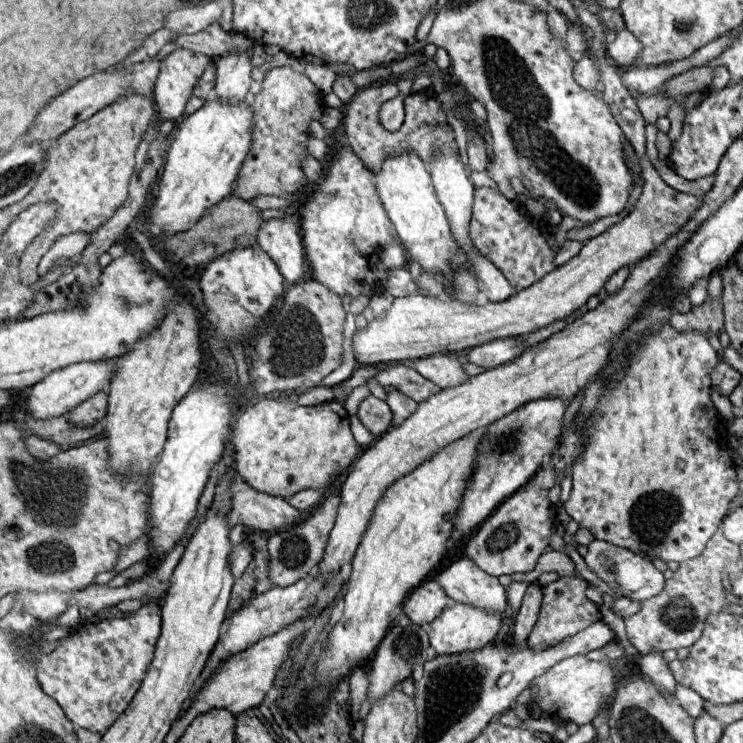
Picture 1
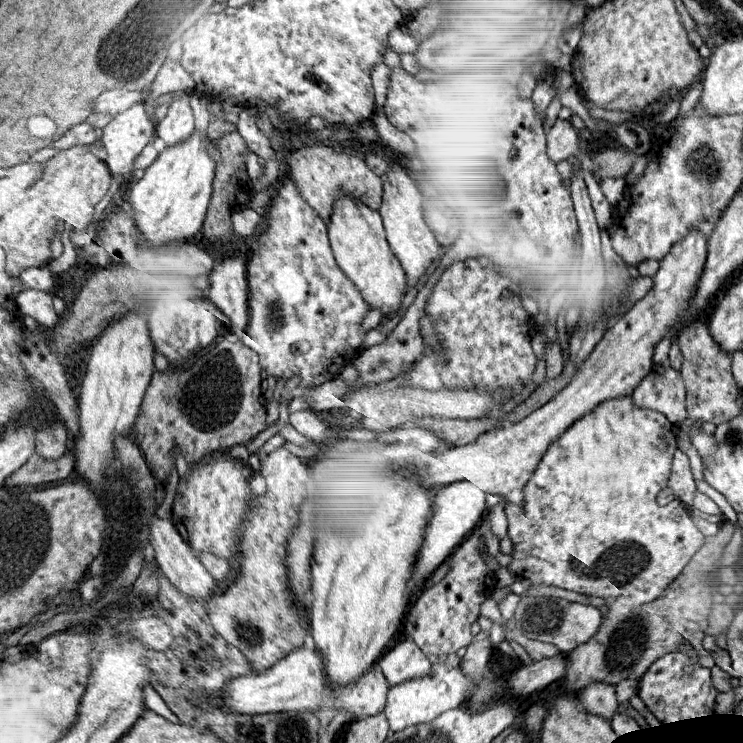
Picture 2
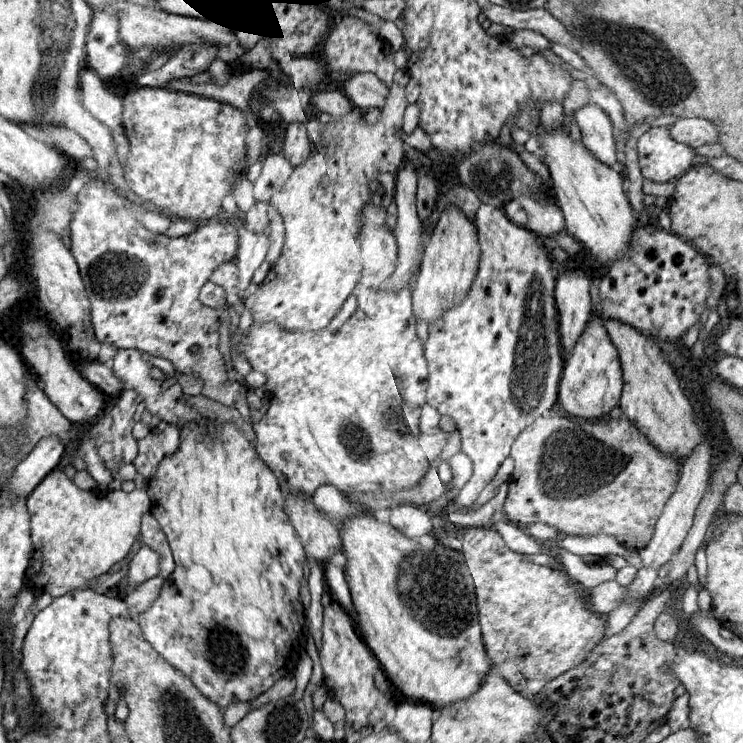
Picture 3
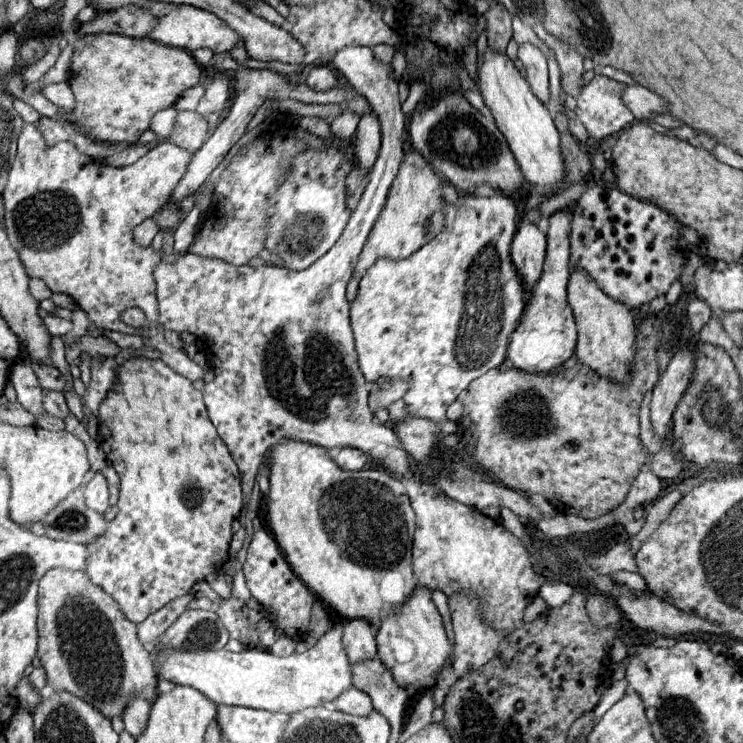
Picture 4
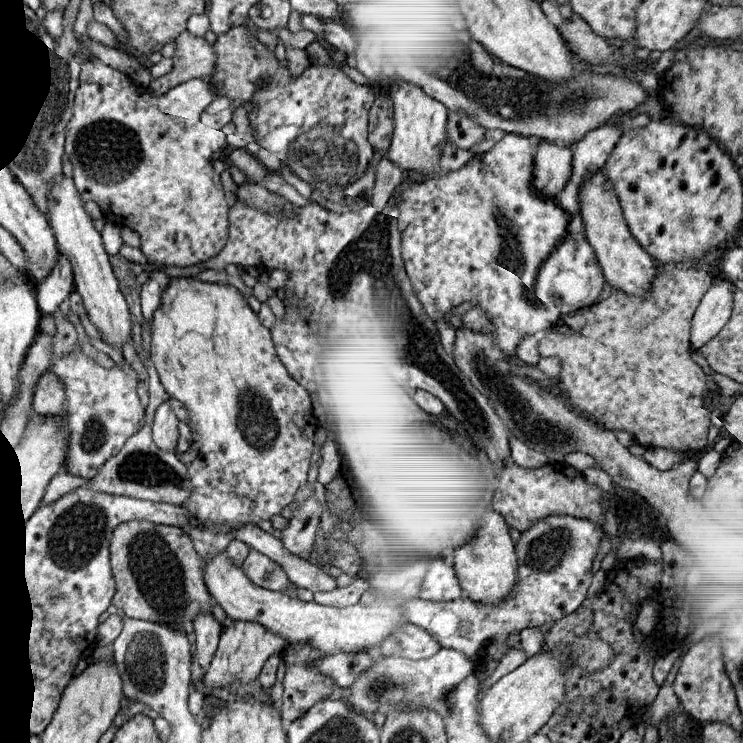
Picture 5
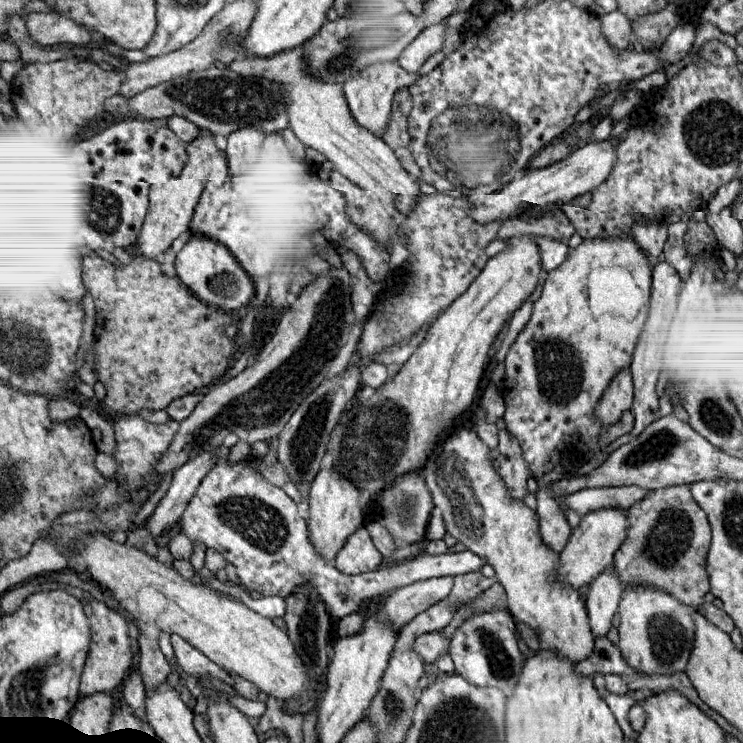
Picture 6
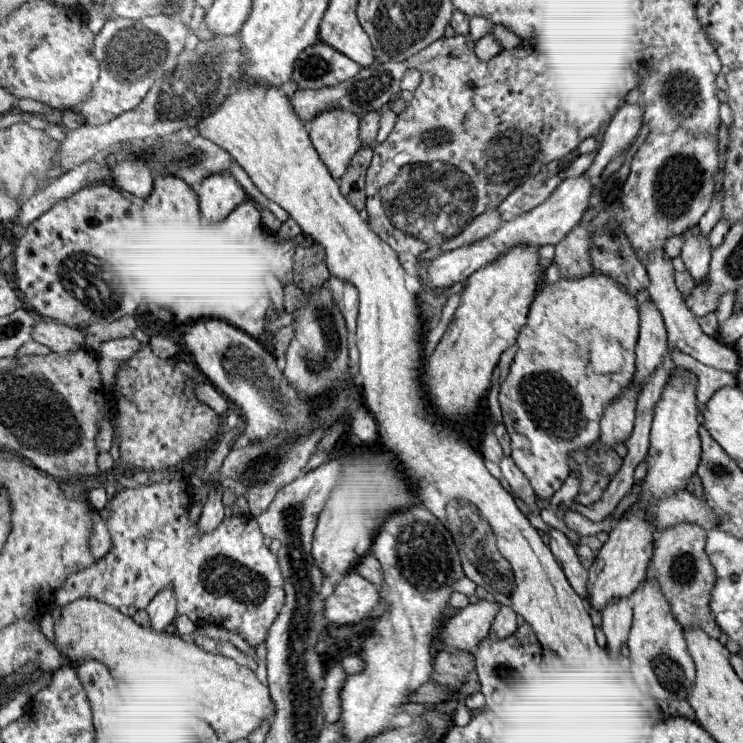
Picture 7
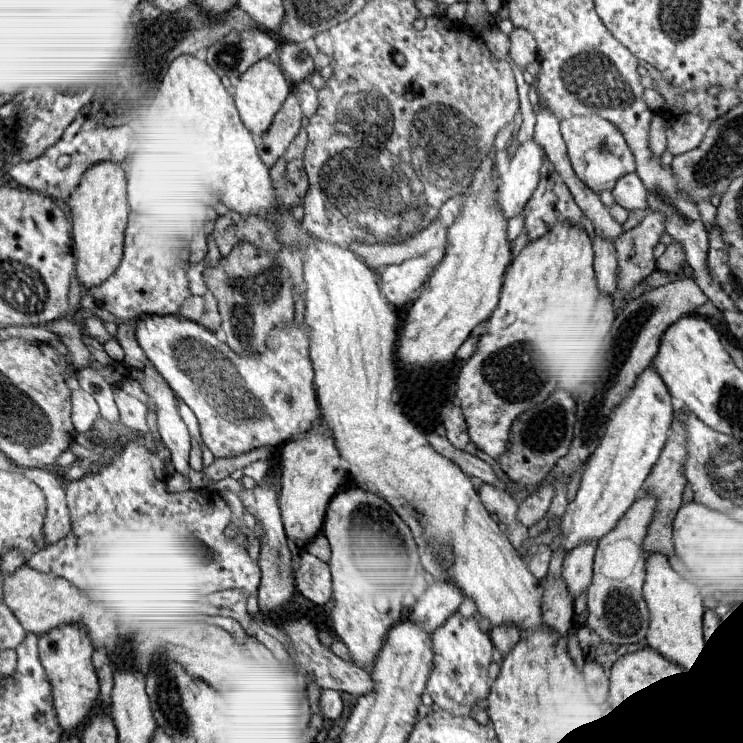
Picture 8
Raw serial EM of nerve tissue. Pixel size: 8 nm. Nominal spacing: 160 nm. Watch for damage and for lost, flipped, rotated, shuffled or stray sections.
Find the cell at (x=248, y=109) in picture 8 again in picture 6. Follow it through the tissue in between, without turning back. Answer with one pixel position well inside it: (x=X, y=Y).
(x=368, y=95)

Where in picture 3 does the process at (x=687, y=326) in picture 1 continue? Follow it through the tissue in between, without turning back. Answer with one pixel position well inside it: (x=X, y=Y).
(x=162, y=439)

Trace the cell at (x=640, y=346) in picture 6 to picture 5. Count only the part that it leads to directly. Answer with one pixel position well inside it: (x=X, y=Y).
(x=166, y=434)

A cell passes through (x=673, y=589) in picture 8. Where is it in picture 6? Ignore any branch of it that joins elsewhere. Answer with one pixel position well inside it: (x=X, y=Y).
(x=722, y=678)

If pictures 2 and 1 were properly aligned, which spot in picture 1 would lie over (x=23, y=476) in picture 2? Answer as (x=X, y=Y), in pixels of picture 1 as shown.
(x=62, y=424)

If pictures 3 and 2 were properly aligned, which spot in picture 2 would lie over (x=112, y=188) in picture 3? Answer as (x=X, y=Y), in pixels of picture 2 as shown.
(x=689, y=76)

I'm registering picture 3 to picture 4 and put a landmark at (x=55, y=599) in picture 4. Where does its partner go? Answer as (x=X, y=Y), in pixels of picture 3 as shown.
(x=128, y=659)

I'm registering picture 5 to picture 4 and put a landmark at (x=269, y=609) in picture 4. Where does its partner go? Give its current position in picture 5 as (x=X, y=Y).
(x=338, y=555)

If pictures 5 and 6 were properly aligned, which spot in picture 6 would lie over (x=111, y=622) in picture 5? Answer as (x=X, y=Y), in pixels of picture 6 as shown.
(x=706, y=606)

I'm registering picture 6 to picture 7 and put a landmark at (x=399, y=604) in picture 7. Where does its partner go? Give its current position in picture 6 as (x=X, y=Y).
(x=385, y=558)

